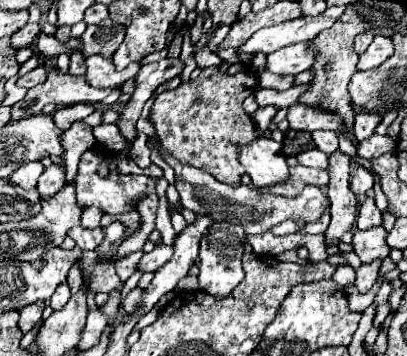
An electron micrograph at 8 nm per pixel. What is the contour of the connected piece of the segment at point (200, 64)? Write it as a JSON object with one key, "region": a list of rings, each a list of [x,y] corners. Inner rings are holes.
{"region":[[[207,46],[203,49],[197,51],[194,55],[195,61],[197,63],[197,67],[200,69],[207,68],[209,66],[219,66],[221,63],[221,58]]]}

